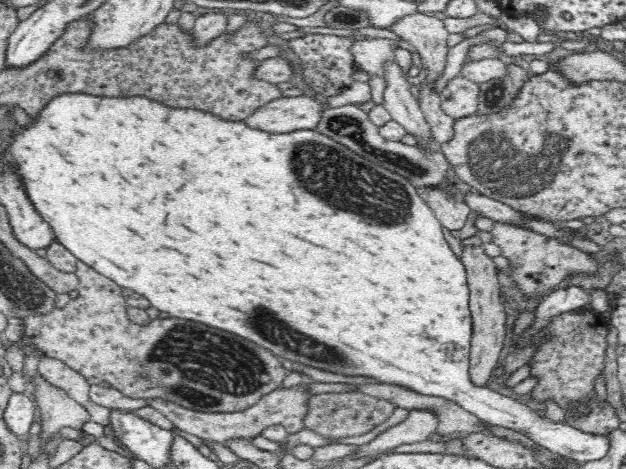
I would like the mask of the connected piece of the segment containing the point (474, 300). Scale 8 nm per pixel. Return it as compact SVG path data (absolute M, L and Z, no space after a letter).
M466 247L460 260L464 265L466 274L468 274L470 312L472 312L472 322L474 322L469 352L469 374L473 384L484 387L484 384L492 376L492 371L500 358L500 352L504 348L507 306L501 299L494 262L484 253L482 247Z

